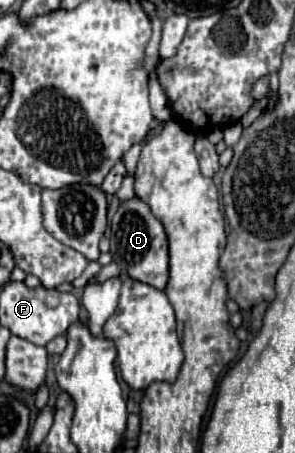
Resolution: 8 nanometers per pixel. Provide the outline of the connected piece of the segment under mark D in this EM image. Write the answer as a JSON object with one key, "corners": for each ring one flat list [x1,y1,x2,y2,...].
{"corners":[[138,197,124,201,116,215,112,217,112,233,110,233,110,253,114,261,128,271,128,275,136,281,148,283,160,291,166,289,170,269,168,269,168,235,164,225,150,213,148,205]]}

